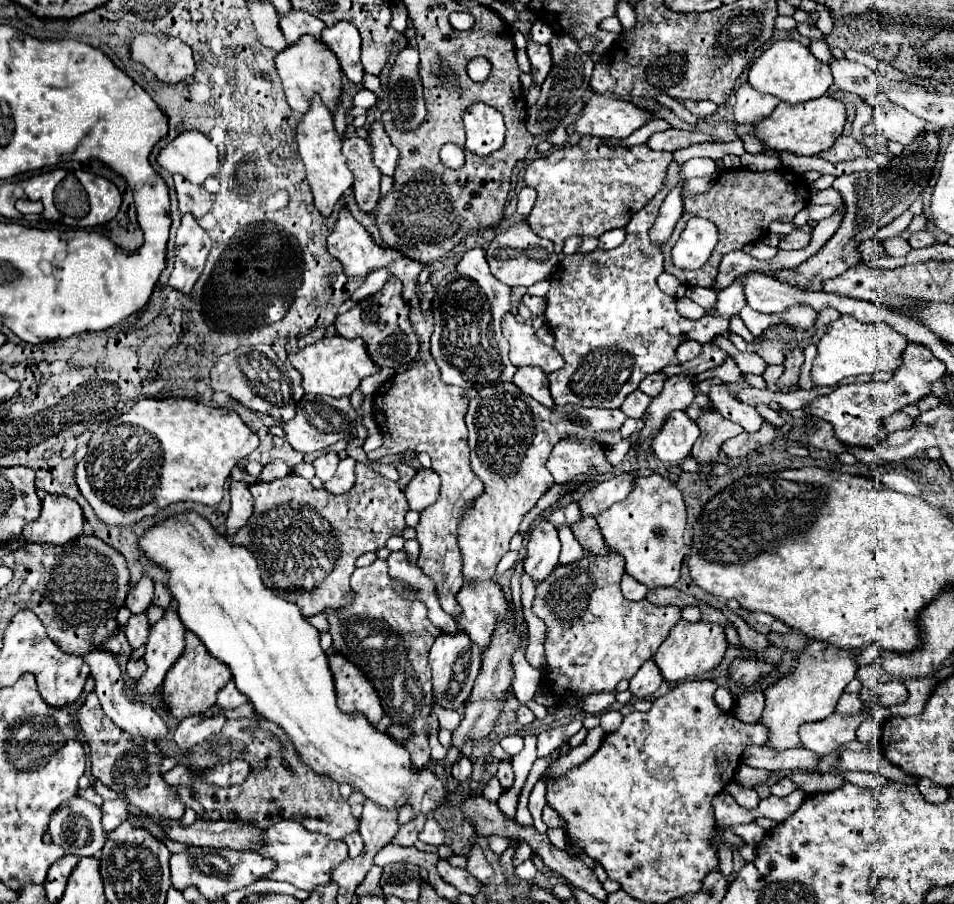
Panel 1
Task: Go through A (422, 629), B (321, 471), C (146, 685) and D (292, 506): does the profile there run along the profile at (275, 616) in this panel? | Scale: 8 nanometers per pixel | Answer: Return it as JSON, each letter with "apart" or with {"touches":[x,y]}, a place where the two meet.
{"A":{"touches":[410,758]},"B":"apart","C":{"touches":[180,619]},"D":{"touches":[264,582]}}

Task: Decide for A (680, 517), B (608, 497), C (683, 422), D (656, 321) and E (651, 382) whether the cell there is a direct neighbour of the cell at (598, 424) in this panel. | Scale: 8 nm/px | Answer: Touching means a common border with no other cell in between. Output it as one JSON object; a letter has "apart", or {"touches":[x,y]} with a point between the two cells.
{"A":"apart","B":"apart","C":"apart","D":{"touches":[587,406]},"E":"apart"}

